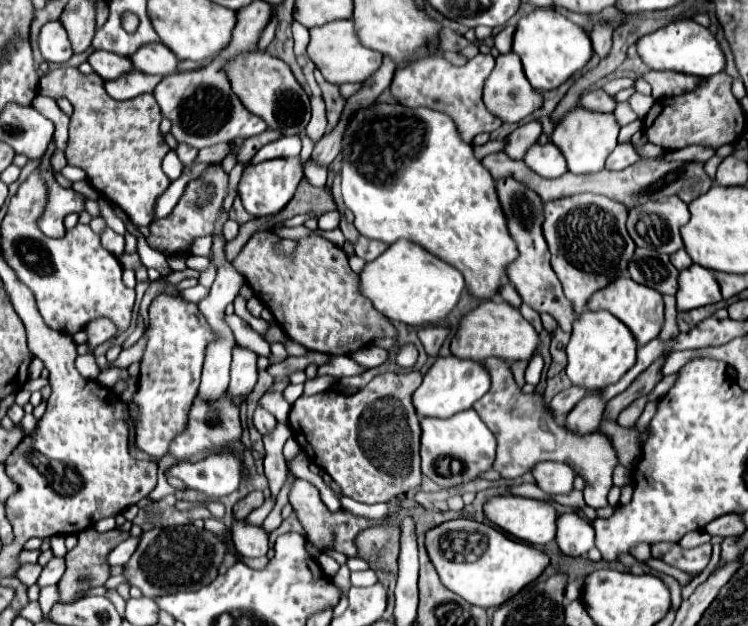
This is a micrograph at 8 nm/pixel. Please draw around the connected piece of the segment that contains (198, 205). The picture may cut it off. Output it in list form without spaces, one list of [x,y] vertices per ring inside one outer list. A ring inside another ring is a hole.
[[[213,166],[213,170],[209,170],[209,174],[189,182],[181,200],[177,202],[177,206],[173,208],[173,212],[167,218],[151,222],[151,226],[149,226],[151,236],[147,236],[149,246],[153,250],[169,252],[169,254],[177,254],[177,256],[189,254],[189,246],[193,244],[195,238],[213,234],[213,222],[219,216],[221,202],[225,196],[227,196],[227,174],[223,172],[221,166]]]

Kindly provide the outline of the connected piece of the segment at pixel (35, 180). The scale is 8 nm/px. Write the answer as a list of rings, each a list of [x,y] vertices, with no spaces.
[[[31,172],[11,198],[1,222],[1,252],[21,282],[33,290],[47,326],[63,334],[75,334],[91,320],[105,316],[117,324],[121,334],[131,322],[135,290],[123,286],[119,260],[101,246],[99,236],[85,224],[77,224],[63,238],[47,238],[37,228],[37,216],[45,206],[45,198],[45,184],[37,172]]]

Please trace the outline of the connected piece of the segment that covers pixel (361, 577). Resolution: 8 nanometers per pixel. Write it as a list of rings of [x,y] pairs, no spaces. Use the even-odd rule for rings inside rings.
[[[365,570],[365,572],[351,572],[351,584],[353,586],[369,586],[378,581],[374,570]]]

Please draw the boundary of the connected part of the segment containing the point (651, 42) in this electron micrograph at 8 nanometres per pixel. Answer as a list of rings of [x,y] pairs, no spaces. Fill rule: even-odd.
[[[677,20],[651,34],[645,34],[637,42],[637,52],[651,70],[675,70],[693,76],[713,76],[723,72],[727,66],[725,52],[719,46],[719,40],[695,20]]]

